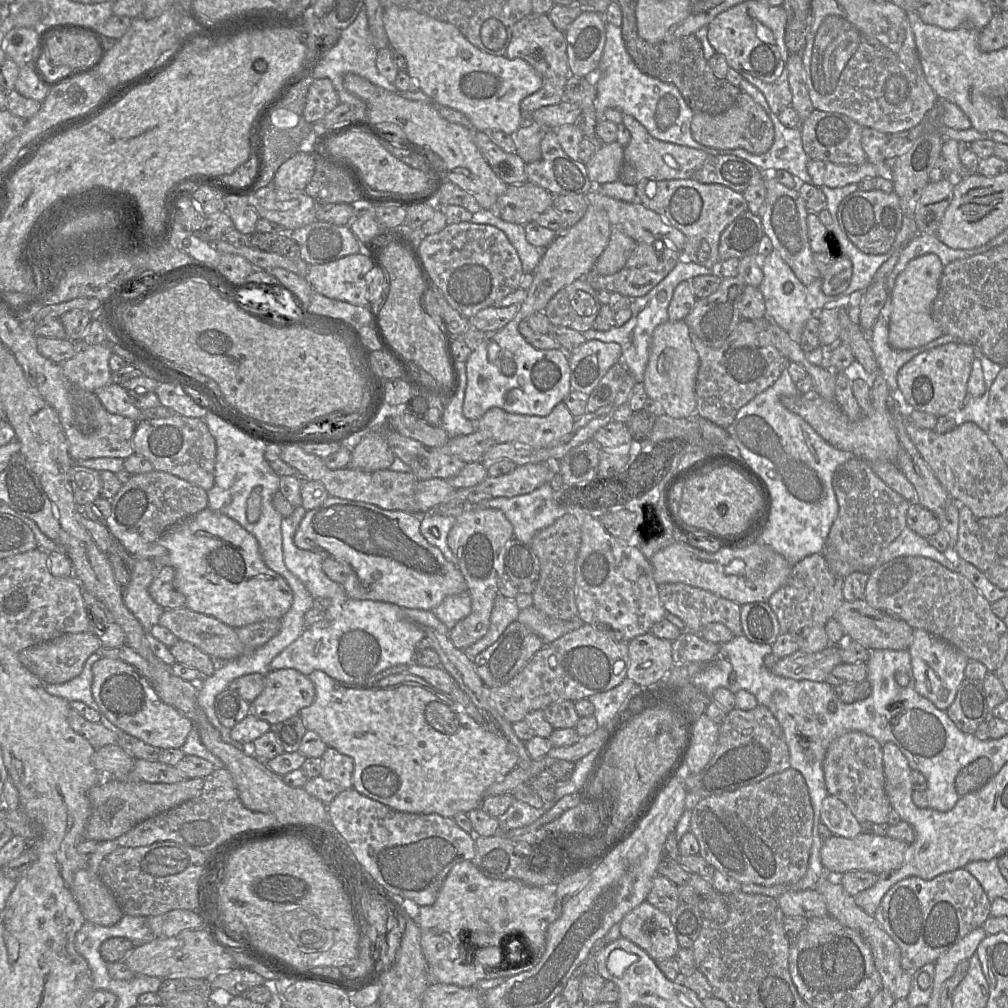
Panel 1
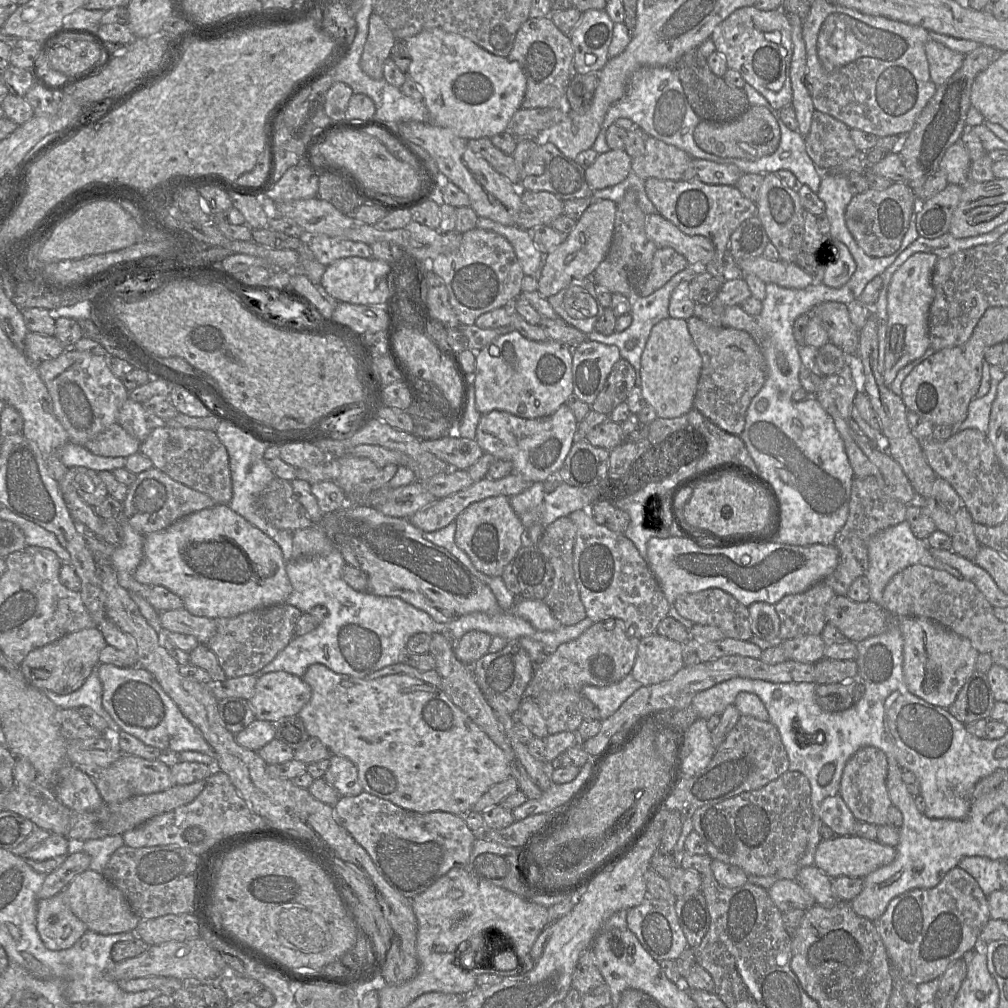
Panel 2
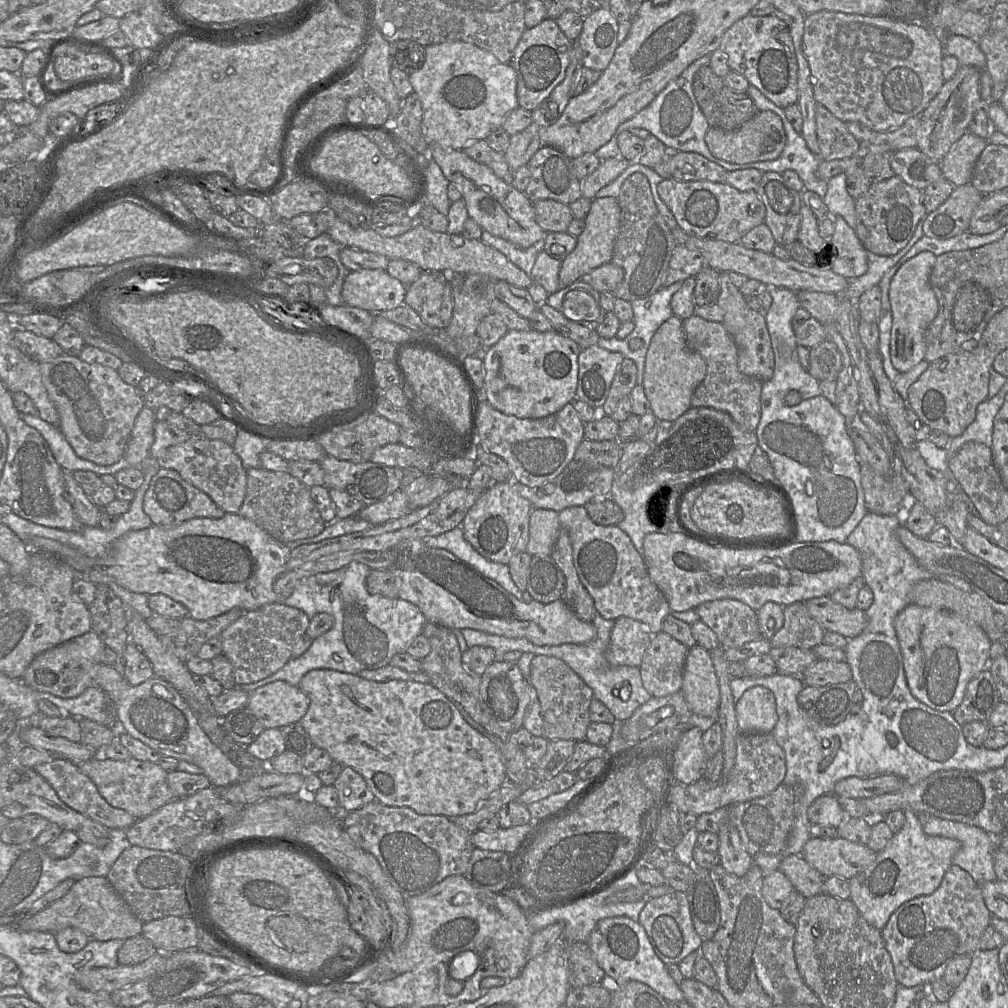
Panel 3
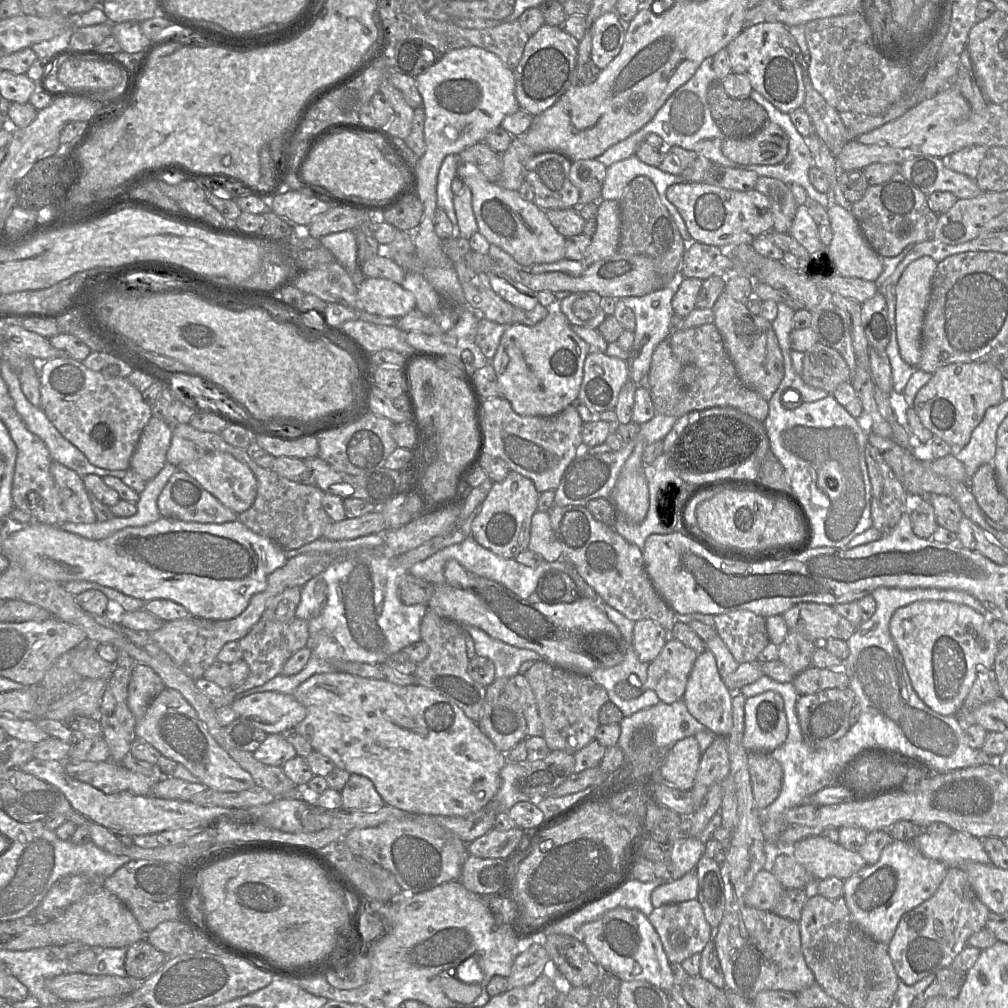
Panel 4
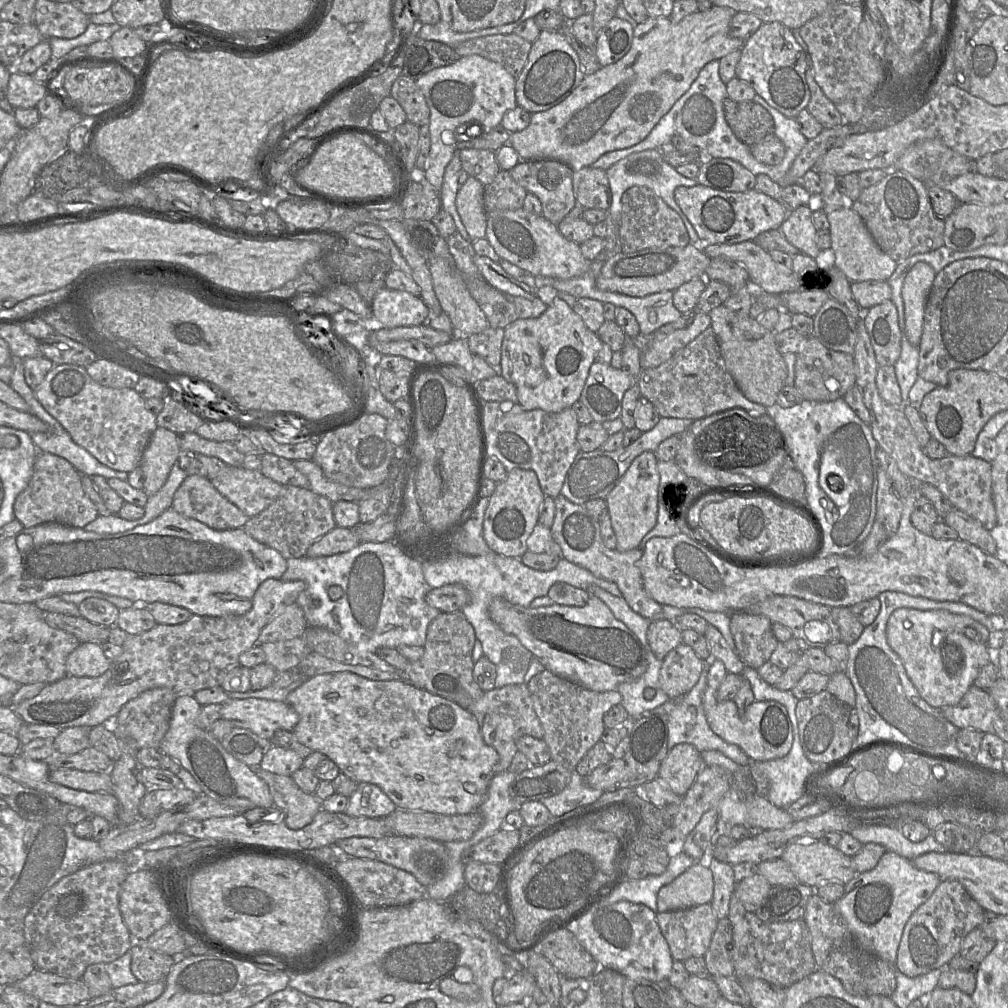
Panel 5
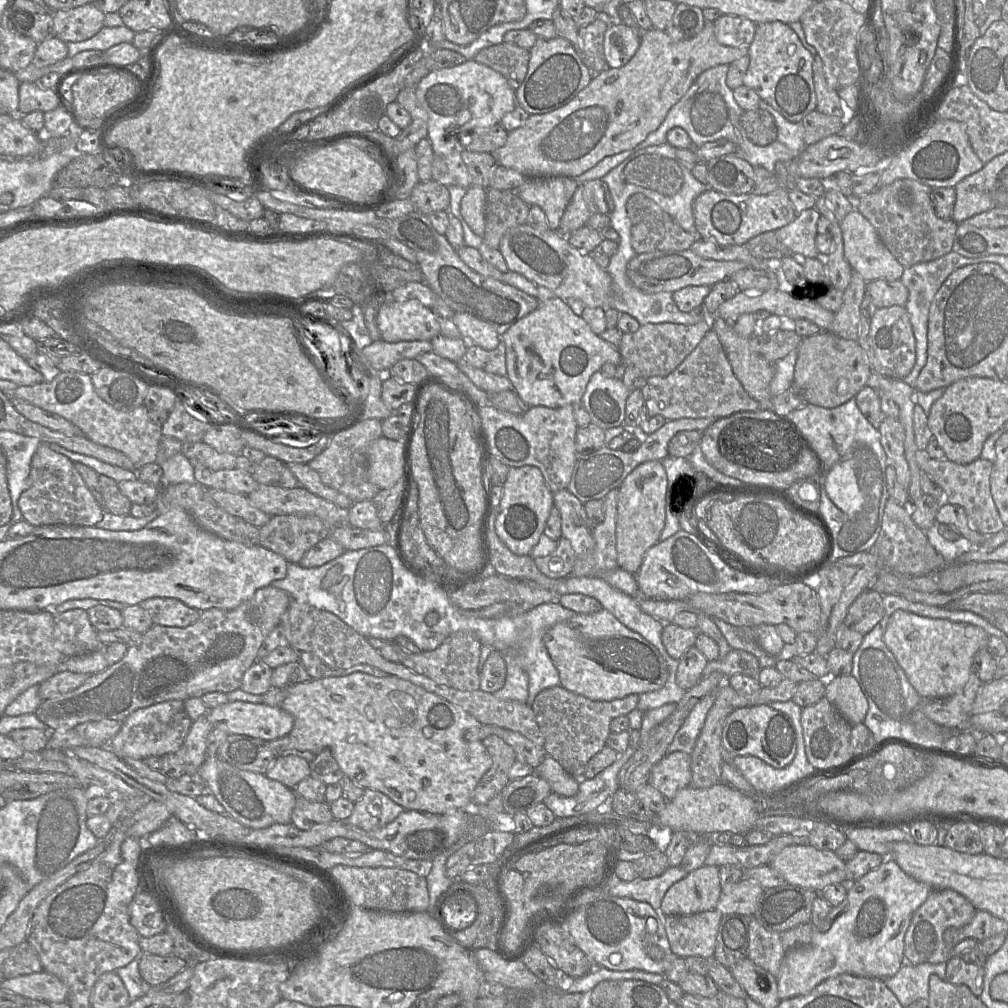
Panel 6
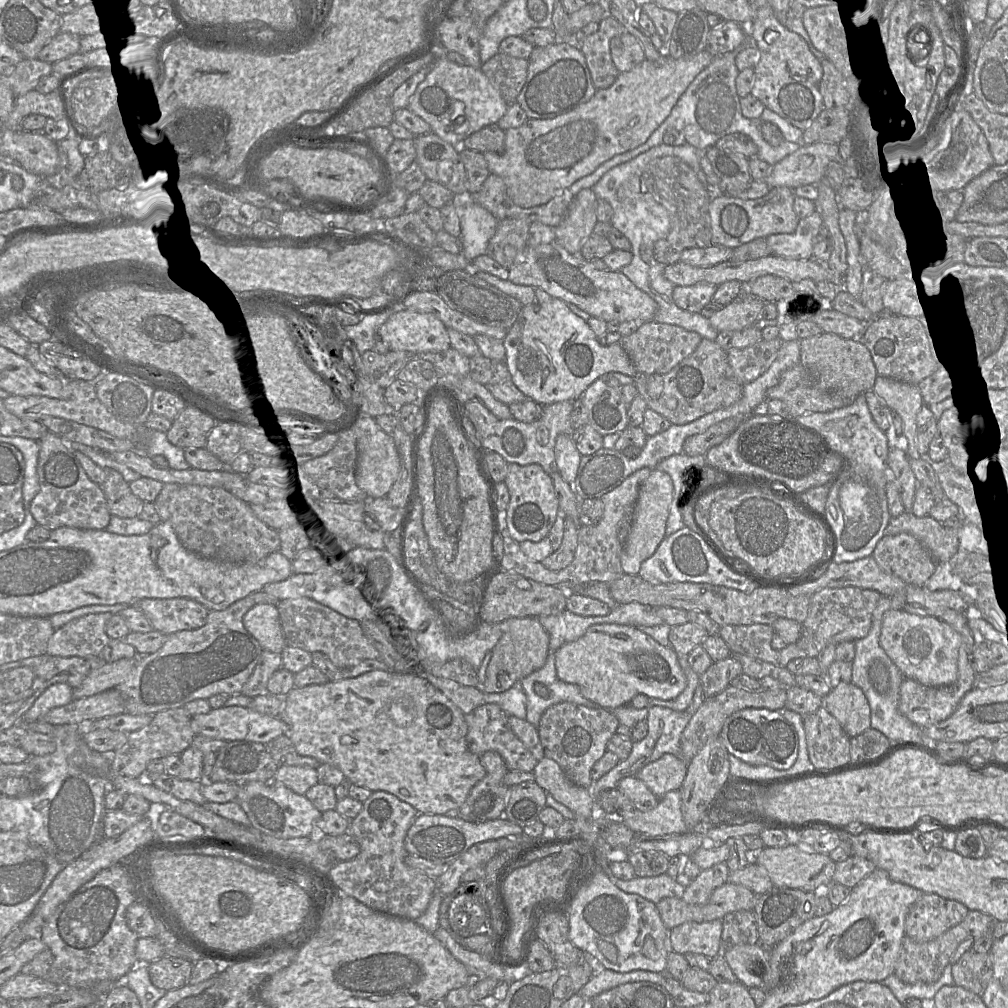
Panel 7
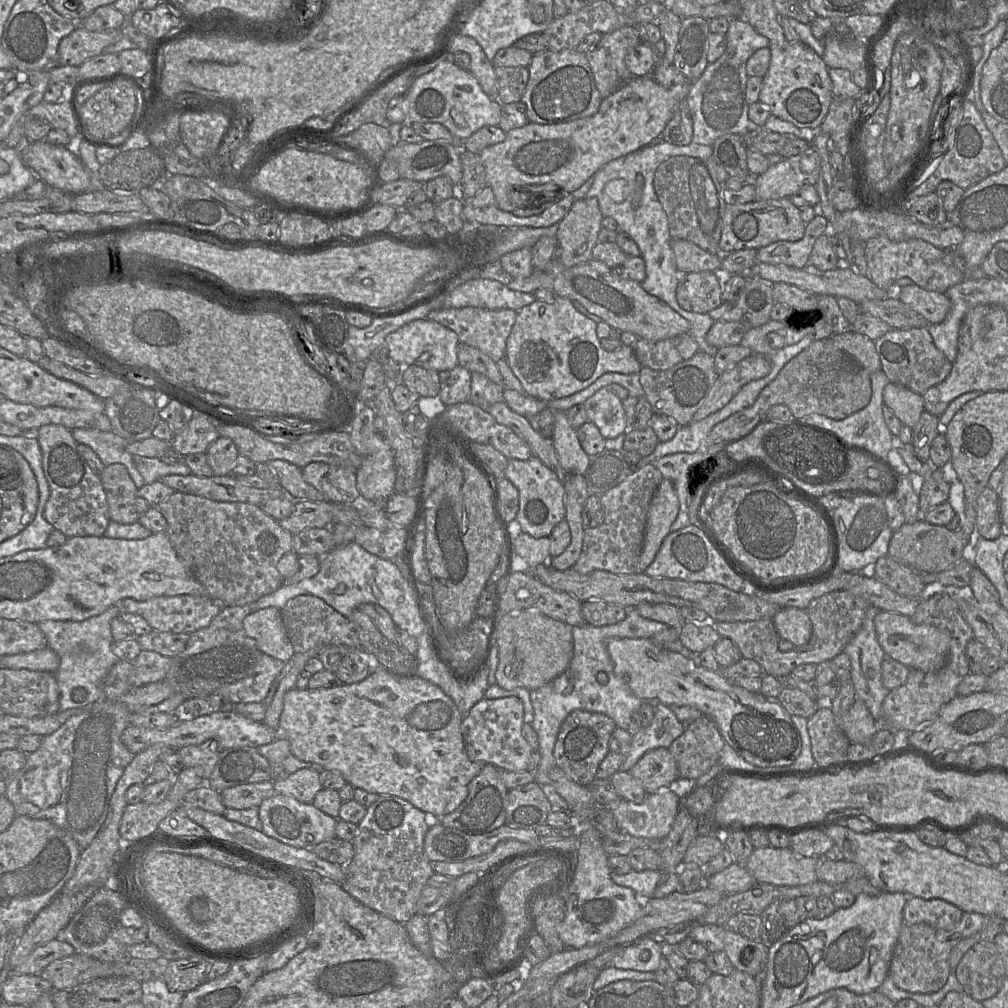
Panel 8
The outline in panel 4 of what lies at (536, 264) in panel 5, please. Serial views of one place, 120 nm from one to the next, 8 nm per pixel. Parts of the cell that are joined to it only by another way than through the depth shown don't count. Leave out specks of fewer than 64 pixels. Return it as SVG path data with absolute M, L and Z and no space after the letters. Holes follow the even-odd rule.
M460 162L457 177L472 192L472 208L478 231L490 244L500 247L523 266L553 263L565 259L566 237L551 224L545 210L534 202L522 198L519 191L508 190L488 181L472 163Z

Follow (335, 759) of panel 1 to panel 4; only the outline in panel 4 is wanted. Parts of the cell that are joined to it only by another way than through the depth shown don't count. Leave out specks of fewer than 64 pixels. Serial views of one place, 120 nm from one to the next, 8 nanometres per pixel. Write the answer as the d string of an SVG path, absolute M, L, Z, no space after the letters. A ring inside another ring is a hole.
M350 774L340 794L345 810L379 810L386 805L373 783L358 774Z

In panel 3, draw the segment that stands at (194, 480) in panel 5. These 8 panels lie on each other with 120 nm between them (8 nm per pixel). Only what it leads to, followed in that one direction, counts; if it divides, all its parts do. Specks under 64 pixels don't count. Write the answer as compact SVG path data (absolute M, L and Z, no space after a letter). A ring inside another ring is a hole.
M161 468L152 478L144 495L143 510L158 526L174 526L193 518L219 519L226 514L207 494L182 479L177 471L168 468Z

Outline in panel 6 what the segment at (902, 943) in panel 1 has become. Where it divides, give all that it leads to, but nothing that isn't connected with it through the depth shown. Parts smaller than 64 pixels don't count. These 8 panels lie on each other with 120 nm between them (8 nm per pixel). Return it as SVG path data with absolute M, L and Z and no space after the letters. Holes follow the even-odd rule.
M933 889L926 901L914 913L905 934L905 964L946 963L952 957L952 949L944 942L944 932L948 928L958 928L969 924L977 910L962 894L952 889Z

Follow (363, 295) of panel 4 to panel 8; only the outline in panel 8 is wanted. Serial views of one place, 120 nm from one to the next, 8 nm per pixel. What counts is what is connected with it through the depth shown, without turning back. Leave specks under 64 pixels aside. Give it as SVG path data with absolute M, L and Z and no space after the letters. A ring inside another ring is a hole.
M428 318L413 320L403 325L388 334L384 342L388 346L389 355L402 366L417 365L440 372L451 370L459 365L458 335L446 326Z

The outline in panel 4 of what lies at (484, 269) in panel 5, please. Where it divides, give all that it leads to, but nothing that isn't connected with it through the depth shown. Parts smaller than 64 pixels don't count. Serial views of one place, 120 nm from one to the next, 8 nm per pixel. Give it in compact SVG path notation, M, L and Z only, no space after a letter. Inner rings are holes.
M488 273L488 279L494 292L512 306L532 310L537 305L537 292L512 280L506 274Z

